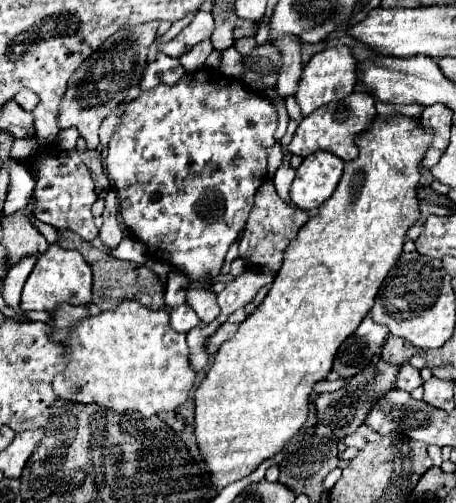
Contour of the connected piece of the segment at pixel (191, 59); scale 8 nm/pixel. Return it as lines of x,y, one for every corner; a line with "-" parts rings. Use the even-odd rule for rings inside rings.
205,39
205,41
201,41
195,49
191,49
189,53
185,53
179,61
181,61
181,65
187,69
187,71
197,71
197,69
201,69
203,65
205,65
205,59
207,59
207,55
213,51
213,43
211,43
211,39

